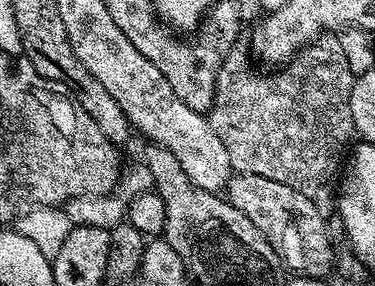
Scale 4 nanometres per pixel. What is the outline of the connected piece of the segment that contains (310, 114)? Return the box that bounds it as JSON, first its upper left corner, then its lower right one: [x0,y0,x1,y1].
[207,34,355,218]

